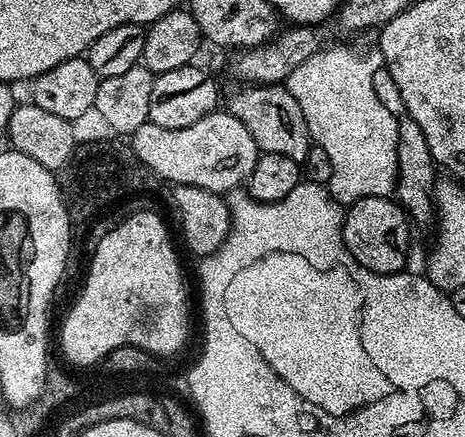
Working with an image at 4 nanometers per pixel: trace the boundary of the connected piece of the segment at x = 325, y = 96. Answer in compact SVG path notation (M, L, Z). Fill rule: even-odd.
M330 44L297 65L284 81L287 92L296 96L296 104L304 112L313 145L328 152L334 175L346 178L346 194L350 200L368 196L389 198L395 193L398 180L398 120L376 97L376 88L372 88L375 69L376 63L368 55L350 46Z

